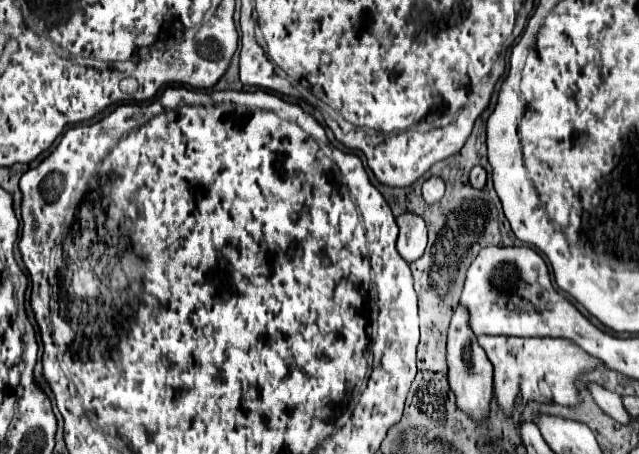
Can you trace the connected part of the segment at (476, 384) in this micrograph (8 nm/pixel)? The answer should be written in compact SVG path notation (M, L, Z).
M458 306L454 310L450 330L448 330L448 382L452 392L456 394L458 408L462 408L472 418L480 420L486 418L488 404L494 398L492 390L492 364L488 356L482 352L482 348L476 342L476 336L470 328L470 314L466 306Z

